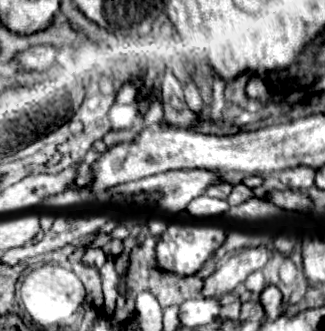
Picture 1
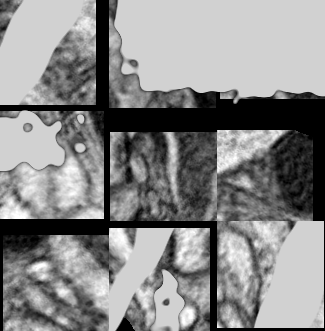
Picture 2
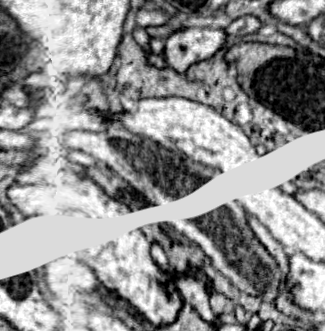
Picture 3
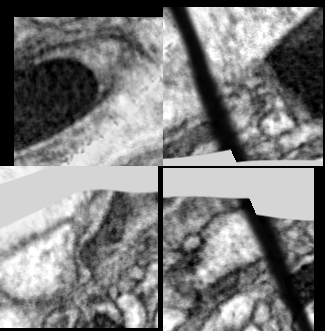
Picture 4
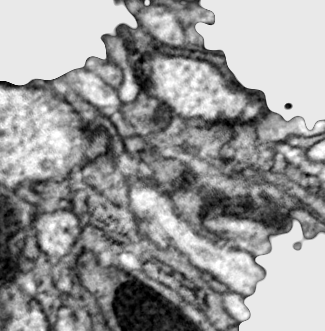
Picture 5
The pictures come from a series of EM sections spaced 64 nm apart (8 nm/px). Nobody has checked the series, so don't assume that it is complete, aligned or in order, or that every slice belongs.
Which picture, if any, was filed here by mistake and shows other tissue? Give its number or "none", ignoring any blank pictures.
none

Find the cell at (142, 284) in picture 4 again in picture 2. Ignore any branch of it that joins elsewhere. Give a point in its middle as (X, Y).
(137, 168)

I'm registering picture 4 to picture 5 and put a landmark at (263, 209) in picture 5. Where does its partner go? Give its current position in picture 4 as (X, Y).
(103, 247)

